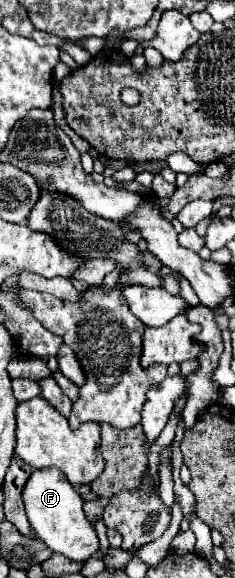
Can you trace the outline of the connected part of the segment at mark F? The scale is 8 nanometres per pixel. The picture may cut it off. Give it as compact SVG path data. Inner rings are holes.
M55 468L33 470L23 488L23 502L25 502L25 514L29 518L35 536L43 540L53 552L63 554L75 562L85 562L99 550L95 528L87 524L87 518L83 514L83 500L75 492L75 488L67 482L61 470Z

